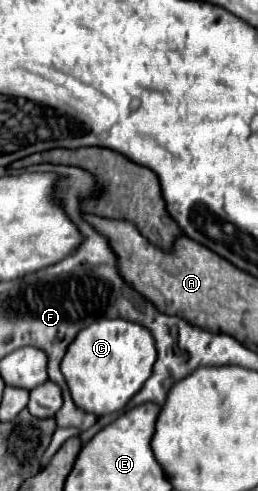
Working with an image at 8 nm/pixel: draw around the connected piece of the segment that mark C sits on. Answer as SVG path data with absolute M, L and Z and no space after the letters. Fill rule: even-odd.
M100 319L82 329L68 345L60 369L74 403L82 411L100 417L124 409L150 377L154 361L156 347L146 327L126 319Z

